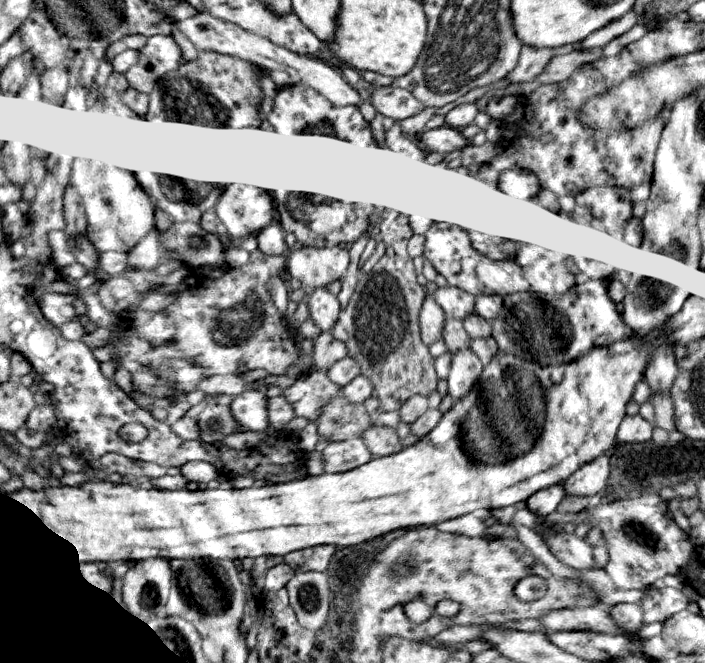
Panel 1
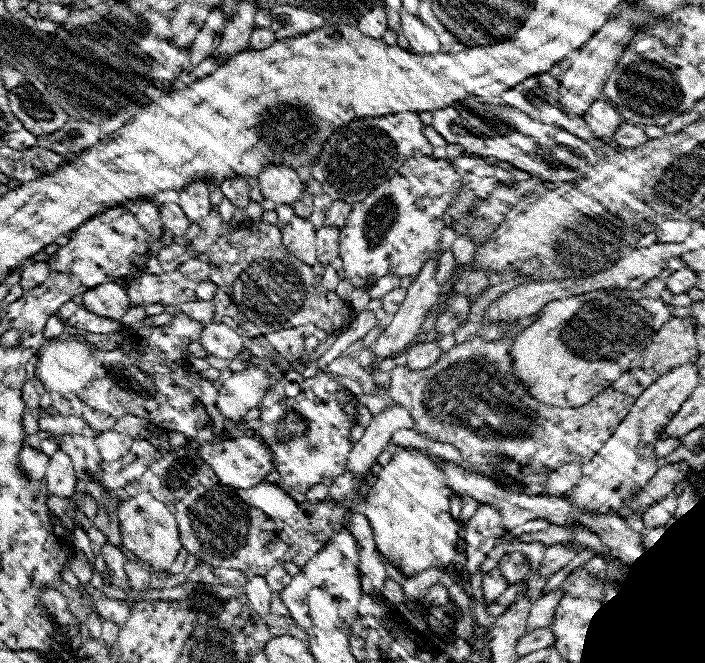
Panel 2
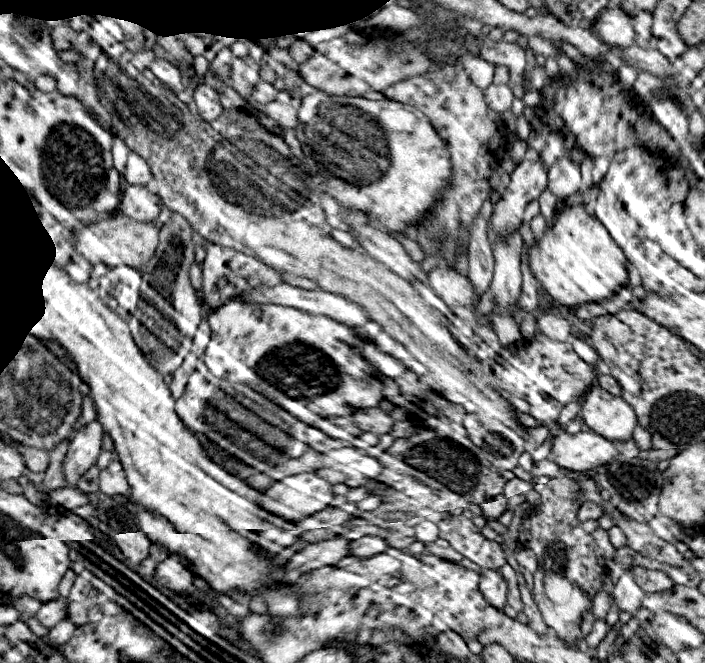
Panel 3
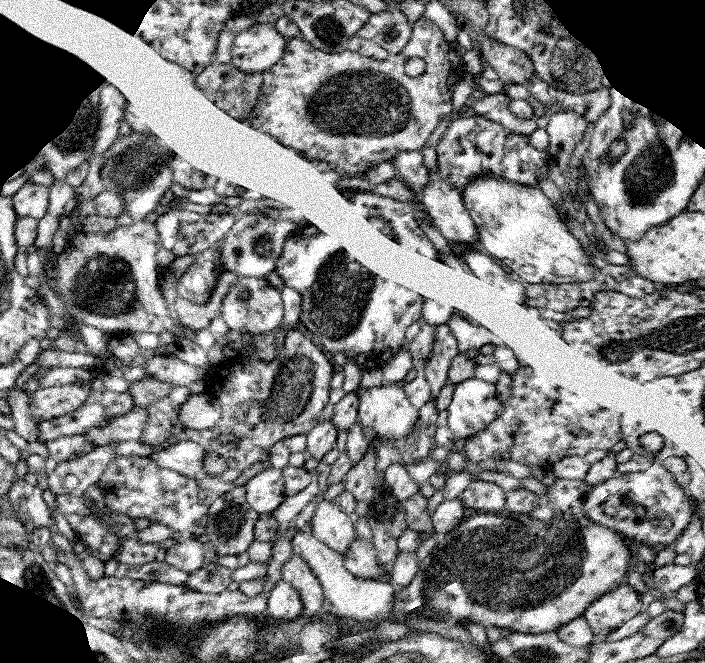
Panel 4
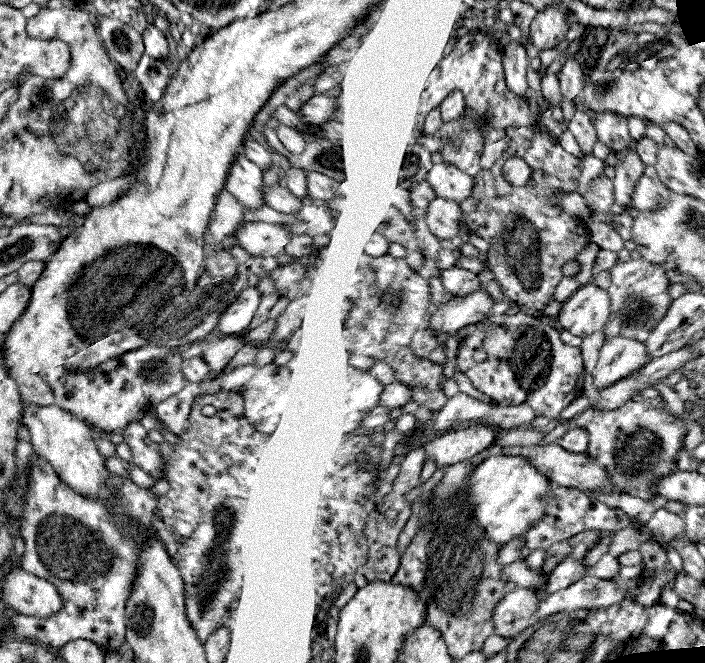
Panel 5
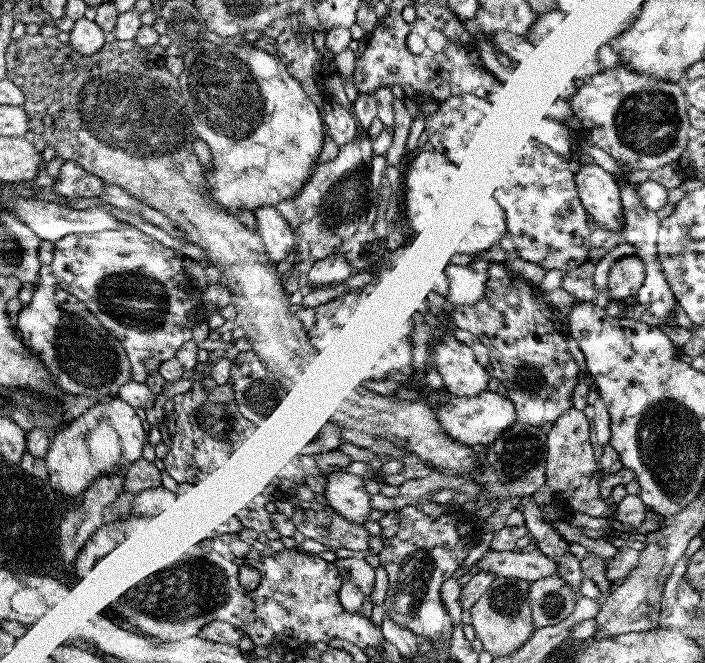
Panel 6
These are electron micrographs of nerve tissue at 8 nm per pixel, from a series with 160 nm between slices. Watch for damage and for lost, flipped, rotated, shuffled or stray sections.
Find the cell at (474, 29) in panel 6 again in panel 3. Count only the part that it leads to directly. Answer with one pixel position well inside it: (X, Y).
(674, 1)

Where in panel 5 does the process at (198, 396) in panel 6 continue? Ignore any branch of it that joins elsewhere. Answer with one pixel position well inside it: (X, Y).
(392, 295)

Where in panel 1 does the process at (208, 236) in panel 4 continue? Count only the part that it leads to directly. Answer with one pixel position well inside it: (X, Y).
(161, 54)

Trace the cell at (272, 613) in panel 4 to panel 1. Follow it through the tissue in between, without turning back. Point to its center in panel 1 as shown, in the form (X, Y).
(344, 455)

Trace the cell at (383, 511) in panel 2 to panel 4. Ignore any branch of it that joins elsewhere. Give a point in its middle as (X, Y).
(520, 230)

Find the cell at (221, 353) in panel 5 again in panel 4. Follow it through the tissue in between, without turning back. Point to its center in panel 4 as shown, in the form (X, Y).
(480, 496)

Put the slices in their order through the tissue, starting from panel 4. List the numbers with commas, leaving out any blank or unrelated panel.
4, 5, 1, 2, 3, 6

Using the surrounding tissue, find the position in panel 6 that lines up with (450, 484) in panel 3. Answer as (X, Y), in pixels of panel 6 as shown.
(222, 441)

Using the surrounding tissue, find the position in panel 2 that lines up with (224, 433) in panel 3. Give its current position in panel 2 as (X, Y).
(352, 139)

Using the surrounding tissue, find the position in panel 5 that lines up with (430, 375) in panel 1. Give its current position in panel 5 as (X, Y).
(276, 282)

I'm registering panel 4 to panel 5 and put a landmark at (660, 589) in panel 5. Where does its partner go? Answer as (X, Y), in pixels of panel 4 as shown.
(486, 24)

